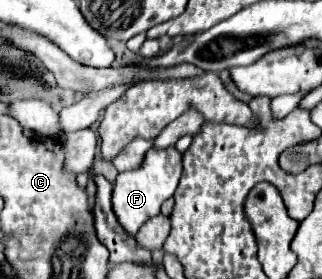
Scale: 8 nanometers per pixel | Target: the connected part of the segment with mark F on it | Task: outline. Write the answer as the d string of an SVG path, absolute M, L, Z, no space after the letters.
M174 146L164 148L164 150L150 148L146 152L144 164L138 170L118 174L118 178L114 182L114 190L112 190L112 210L114 210L120 226L130 236L134 236L146 220L160 214L162 202L174 194L180 174L182 174L182 154Z

